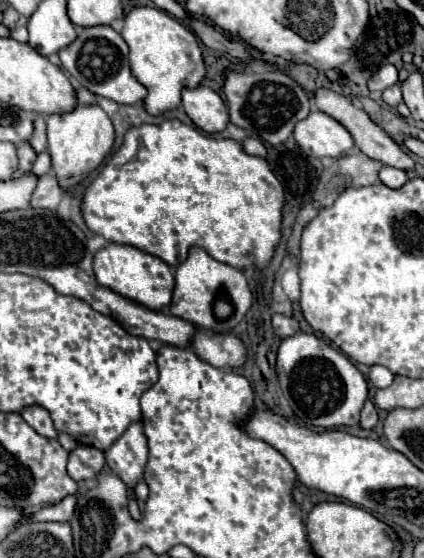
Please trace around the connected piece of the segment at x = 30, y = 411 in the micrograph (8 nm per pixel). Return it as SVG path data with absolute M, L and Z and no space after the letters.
M32 404L32 406L26 406L22 410L22 418L42 436L48 436L48 438L56 438L56 430L52 426L52 418L48 414L46 408L38 406L38 404Z

